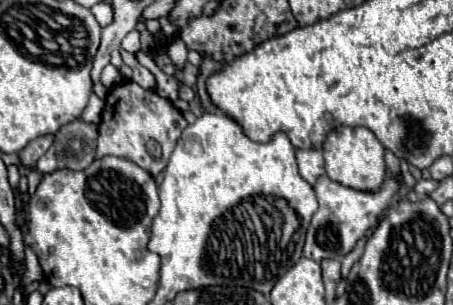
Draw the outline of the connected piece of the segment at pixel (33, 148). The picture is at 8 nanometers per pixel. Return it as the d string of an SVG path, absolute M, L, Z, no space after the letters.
M46 134L46 136L40 136L40 138L32 140L32 142L28 142L26 148L20 150L20 160L22 160L22 164L26 164L26 166L32 168L32 166L36 164L36 160L50 148L52 140L54 140L54 136L52 136L52 134Z

